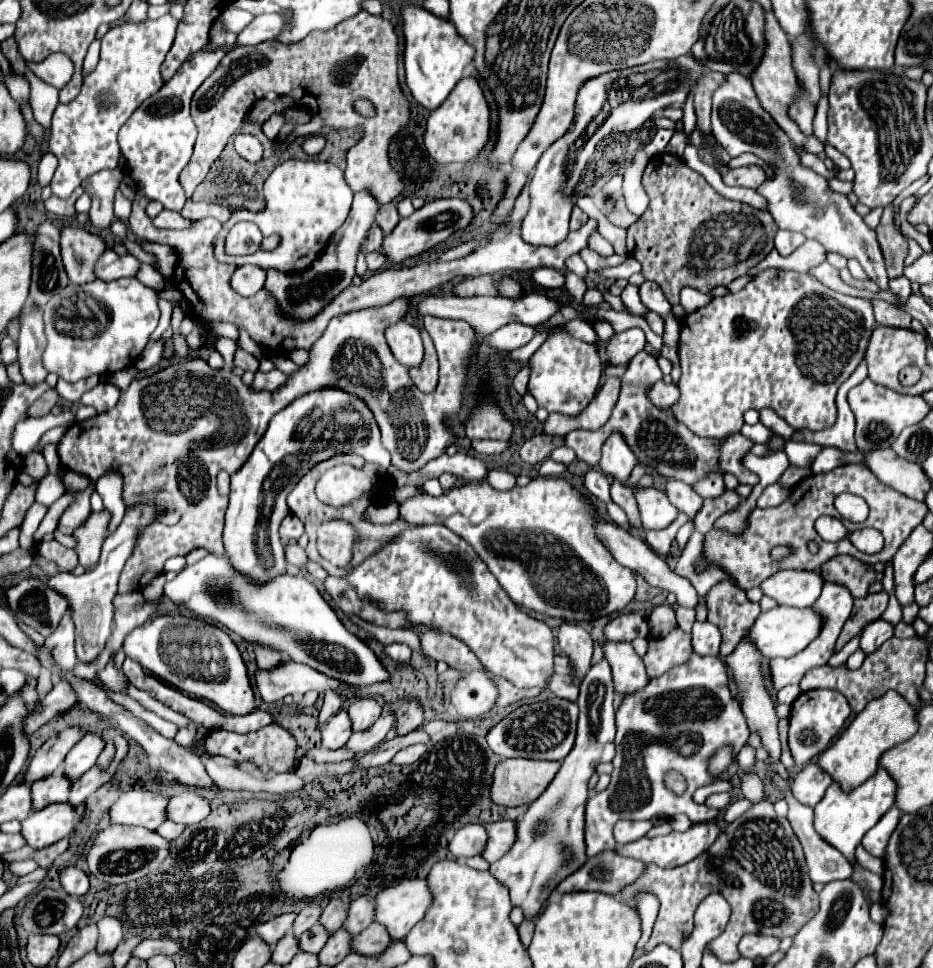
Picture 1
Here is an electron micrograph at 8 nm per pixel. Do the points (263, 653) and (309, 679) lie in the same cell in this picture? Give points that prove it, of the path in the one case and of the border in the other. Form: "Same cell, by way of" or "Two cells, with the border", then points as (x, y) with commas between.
Two cells, with the border (257, 668), (260, 668), (264, 671), (269, 671), (275, 669), (277, 666), (283, 665), (286, 659)

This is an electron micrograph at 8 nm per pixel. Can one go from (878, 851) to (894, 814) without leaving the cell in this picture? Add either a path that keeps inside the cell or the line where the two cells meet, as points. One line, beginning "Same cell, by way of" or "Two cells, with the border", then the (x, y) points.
Same cell, by way of (873, 840)

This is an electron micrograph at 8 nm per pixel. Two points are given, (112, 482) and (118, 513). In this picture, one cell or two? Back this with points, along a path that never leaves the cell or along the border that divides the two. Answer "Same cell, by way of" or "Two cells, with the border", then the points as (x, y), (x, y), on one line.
Same cell, by way of (113, 498)

